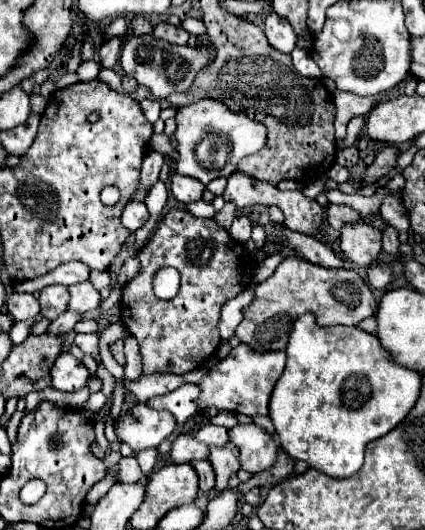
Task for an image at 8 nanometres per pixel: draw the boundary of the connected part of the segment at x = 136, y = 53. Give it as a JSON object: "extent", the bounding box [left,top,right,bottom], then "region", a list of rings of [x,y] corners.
{"extent":[121,34,213,100],"region":[[[153,34],[147,36],[129,36],[127,42],[123,42],[121,48],[121,66],[125,74],[133,76],[141,86],[145,86],[153,98],[165,100],[169,94],[183,94],[191,88],[197,72],[213,60],[213,50],[207,44],[199,46],[171,46],[165,40],[153,38]]]}

